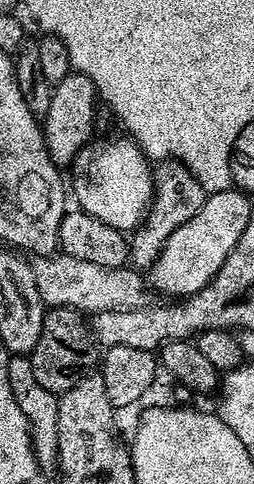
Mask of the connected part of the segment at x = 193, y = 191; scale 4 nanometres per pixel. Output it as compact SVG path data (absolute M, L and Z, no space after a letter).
M170 159L167 165L153 166L154 191L148 206L148 212L143 216L142 224L133 230L130 242L130 261L138 267L149 267L160 255L164 243L168 241L168 235L180 227L180 223L188 223L200 207L204 207L208 196L208 190L200 187L200 183L188 171L188 167L174 159Z

